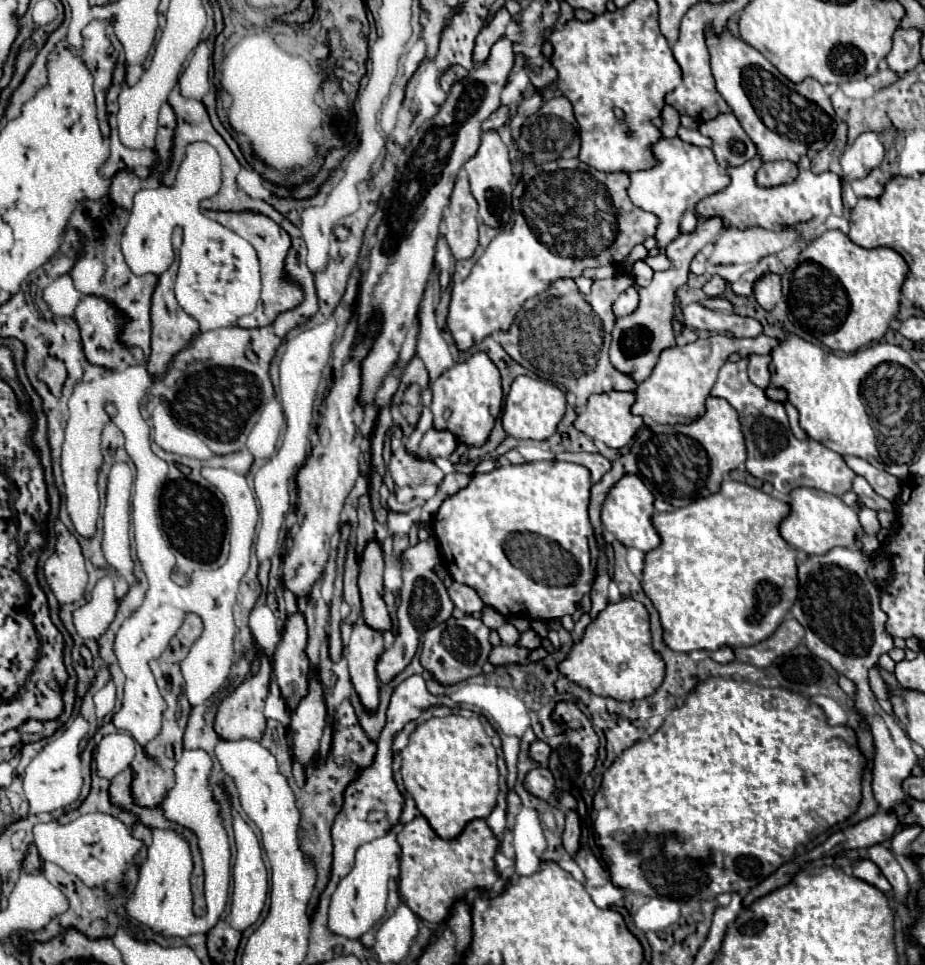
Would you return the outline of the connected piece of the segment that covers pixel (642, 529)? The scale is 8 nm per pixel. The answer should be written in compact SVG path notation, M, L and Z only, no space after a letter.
M625 475L611 489L611 493L605 499L603 511L601 511L601 523L625 547L635 547L635 549L647 553L647 551L659 547L659 543L661 543L661 537L653 527L653 515L655 515L653 501L655 501L653 493L647 489L647 485L637 475Z

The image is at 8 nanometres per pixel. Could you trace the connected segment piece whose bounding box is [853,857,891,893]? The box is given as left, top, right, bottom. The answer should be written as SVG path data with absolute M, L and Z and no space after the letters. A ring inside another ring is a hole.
M861 859L855 867L853 867L853 875L855 877L859 877L859 879L863 879L863 881L867 881L867 883L871 883L873 887L877 887L877 889L881 889L883 893L889 893L891 891L891 885L889 885L889 881L885 879L885 875L881 873L881 869L871 861L871 859Z

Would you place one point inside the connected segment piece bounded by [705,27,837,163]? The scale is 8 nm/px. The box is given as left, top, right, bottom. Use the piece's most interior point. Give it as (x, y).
(784, 120)

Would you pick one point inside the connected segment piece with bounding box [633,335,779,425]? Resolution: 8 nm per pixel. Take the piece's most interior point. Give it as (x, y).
(676, 392)

